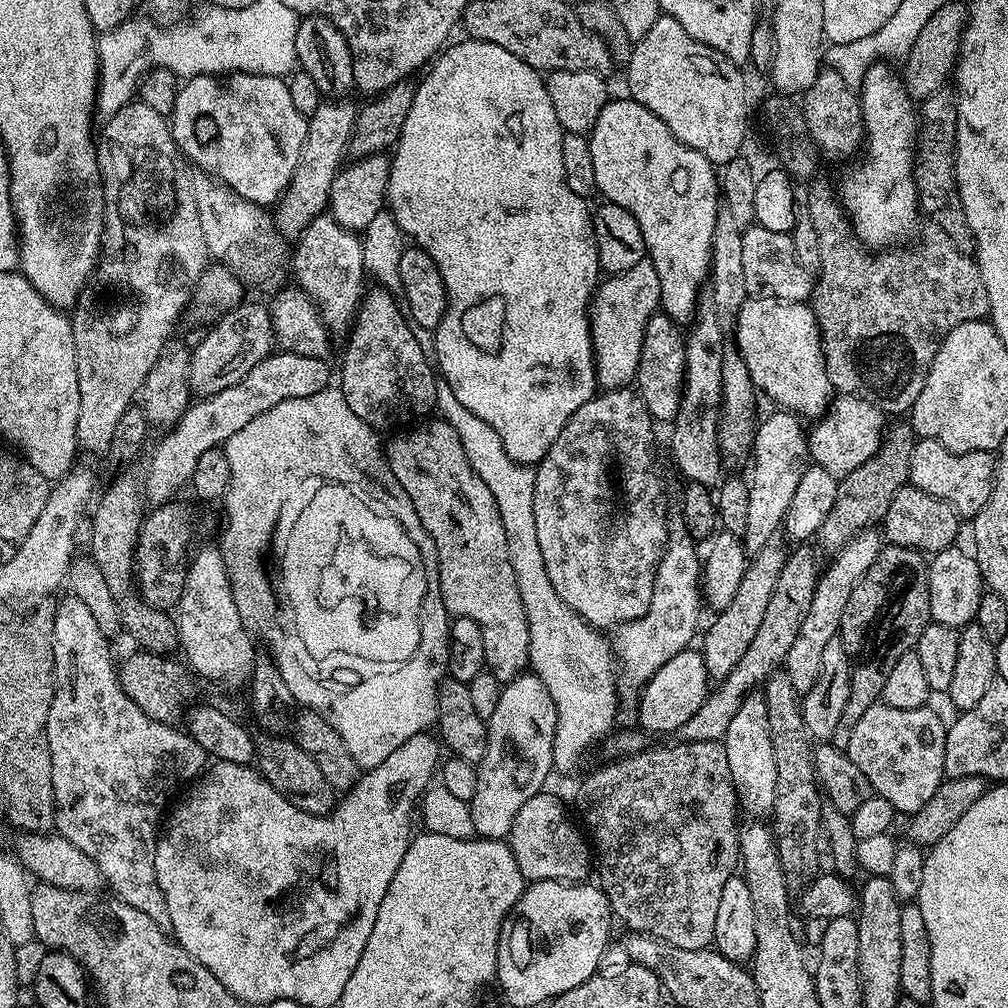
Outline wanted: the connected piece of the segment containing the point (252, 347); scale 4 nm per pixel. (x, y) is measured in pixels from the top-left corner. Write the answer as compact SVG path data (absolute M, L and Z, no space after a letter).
M241 302L237 308L223 313L211 325L213 328L197 342L196 349L191 349L188 387L197 397L213 396L234 386L254 365L262 362L273 351L271 311L265 305L263 308L260 304L248 303Z

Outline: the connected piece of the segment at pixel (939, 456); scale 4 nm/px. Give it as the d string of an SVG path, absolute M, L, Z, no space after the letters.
M920 438L910 454L908 484L946 502L961 518L974 518L984 509L995 480L996 457L990 452L951 452L942 442Z

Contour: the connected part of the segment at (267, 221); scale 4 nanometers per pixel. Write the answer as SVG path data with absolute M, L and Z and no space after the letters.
M197 171L192 176L192 189L194 198L198 202L198 218L202 222L202 234L206 237L208 255L213 261L219 262L225 268L232 269L245 285L253 284L267 294L275 293L285 287L290 276L290 244L281 233L276 231L276 226L271 215L261 210L257 205L241 198L238 193L226 184L217 182L207 172Z

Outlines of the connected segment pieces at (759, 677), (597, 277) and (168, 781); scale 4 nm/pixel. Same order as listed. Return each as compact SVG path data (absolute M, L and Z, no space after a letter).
M796 548L785 555L782 574L778 574L774 594L770 594L766 614L758 625L758 634L754 634L750 646L746 646L746 654L738 658L738 666L734 666L734 670L730 670L730 674L726 674L726 678L709 691L698 714L694 714L694 718L689 718L682 725L678 733L681 741L723 741L726 730L730 730L731 719L738 712L738 706L783 665L786 654L790 654L790 646L794 646L794 638L798 638L798 630L802 630L802 622L810 610L810 602L814 602L816 583L820 581L822 560L820 564L816 557L817 549L813 548Z
M464 38L461 44L449 43L419 77L414 102L410 102L410 114L406 114L402 134L390 156L392 169L388 179L387 207L401 233L407 239L409 236L415 247L430 254L434 266L438 266L438 274L442 274L448 295L444 317L434 330L435 367L443 383L444 380L448 383L453 398L460 403L459 407L465 412L473 412L487 424L492 420L568 420L598 392L590 305L601 283L602 269L589 201L574 194L566 182L566 169L562 167L562 138L565 134L564 127L558 122L558 114L554 114L554 102L550 102L548 86L541 73L522 62L522 58L510 54L510 50L502 50L502 46Z
M65 596L56 612L51 613L56 693L46 722L56 803L55 831L74 842L82 854L97 863L107 887L115 895L134 906L134 910L142 910L146 918L154 918L159 928L168 930L172 926L170 914L166 910L162 886L158 886L158 874L154 874L158 833L176 784L187 785L195 781L205 771L210 757L187 731L180 729L179 732L179 727L150 718L130 702L120 685L114 660L112 664L109 637L98 630L98 622L94 622L90 610L77 596Z

